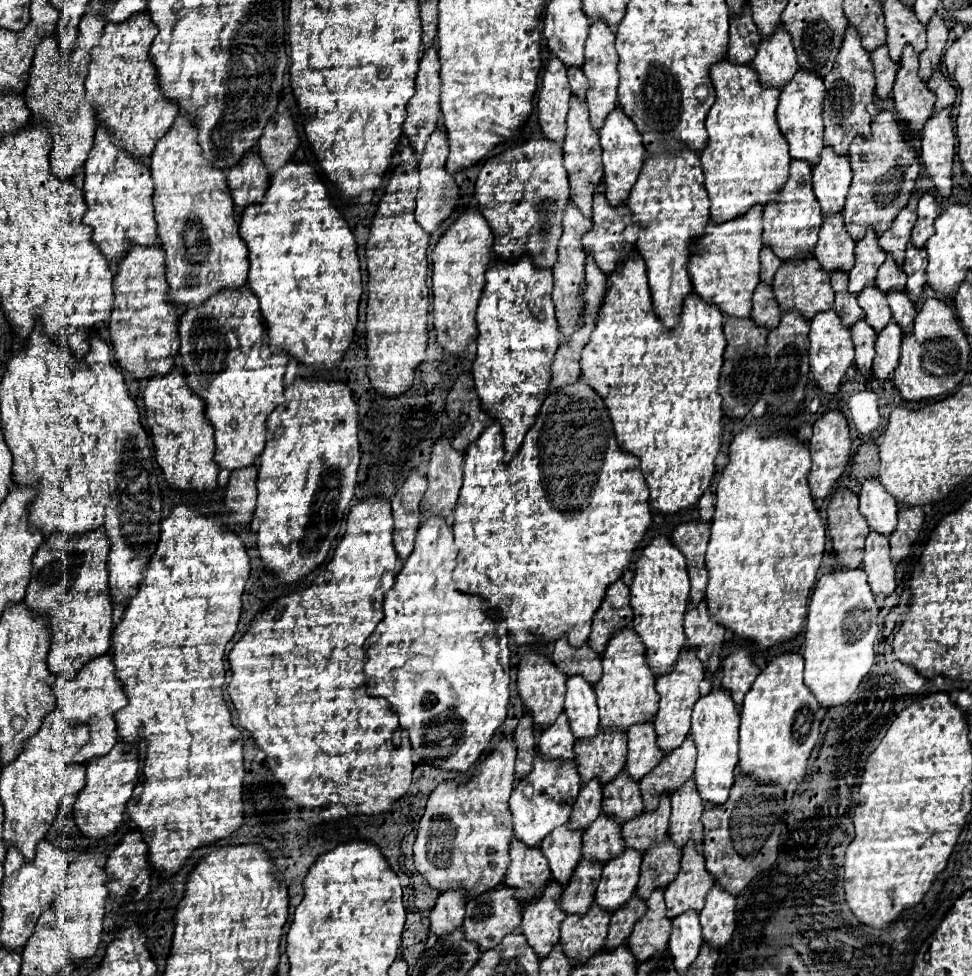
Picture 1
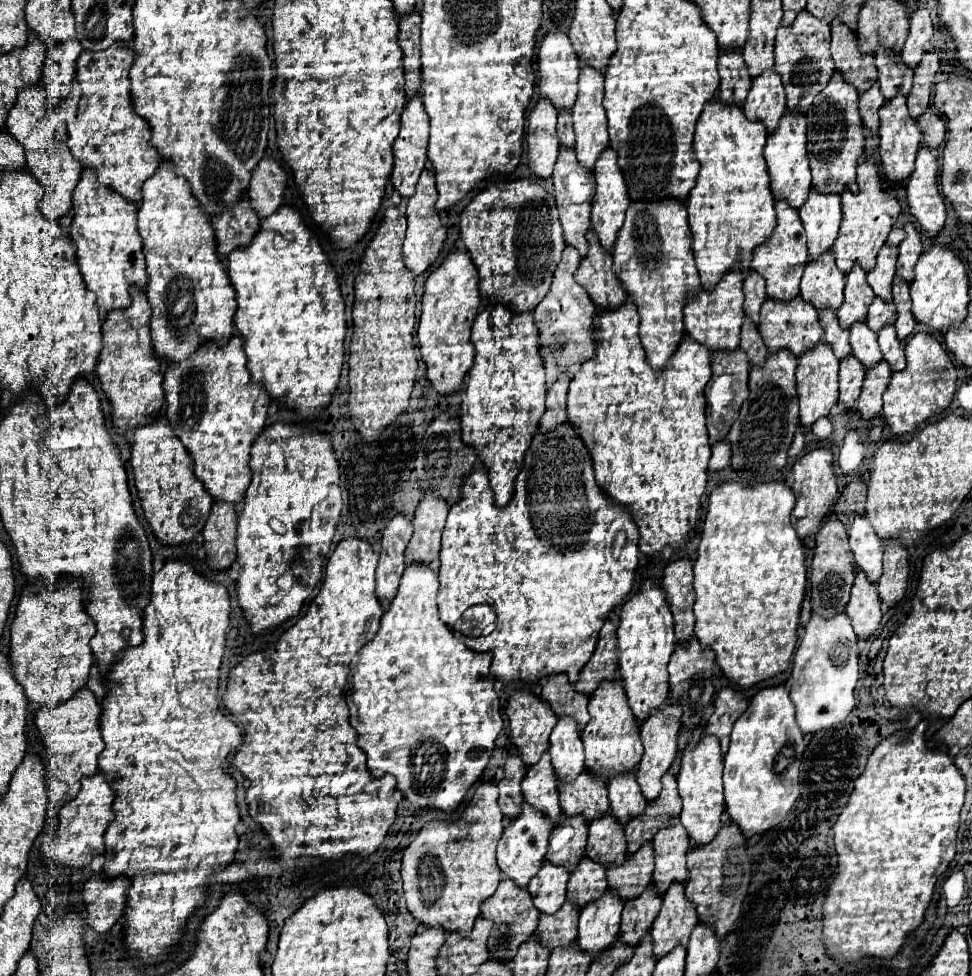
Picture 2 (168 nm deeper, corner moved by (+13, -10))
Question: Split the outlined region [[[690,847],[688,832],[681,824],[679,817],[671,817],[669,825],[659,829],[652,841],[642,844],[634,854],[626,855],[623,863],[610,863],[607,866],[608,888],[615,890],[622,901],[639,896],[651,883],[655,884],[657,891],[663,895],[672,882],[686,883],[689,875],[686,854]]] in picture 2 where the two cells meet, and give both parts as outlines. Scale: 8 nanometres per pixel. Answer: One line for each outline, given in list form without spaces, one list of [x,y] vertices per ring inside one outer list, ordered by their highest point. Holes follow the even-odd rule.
[[[671,817],[669,825],[657,831],[652,843],[655,862],[652,884],[663,895],[672,882],[686,883],[689,875],[686,854],[691,841],[679,817]]]
[[[650,841],[642,844],[634,854],[626,855],[623,863],[607,866],[608,888],[615,890],[622,901],[635,898],[652,883],[654,866],[654,848]]]

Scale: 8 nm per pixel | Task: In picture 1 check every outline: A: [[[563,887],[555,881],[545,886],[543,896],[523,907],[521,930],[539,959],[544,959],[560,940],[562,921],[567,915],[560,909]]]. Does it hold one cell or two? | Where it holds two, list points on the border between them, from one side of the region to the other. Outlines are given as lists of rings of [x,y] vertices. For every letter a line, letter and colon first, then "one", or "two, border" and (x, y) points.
A: one

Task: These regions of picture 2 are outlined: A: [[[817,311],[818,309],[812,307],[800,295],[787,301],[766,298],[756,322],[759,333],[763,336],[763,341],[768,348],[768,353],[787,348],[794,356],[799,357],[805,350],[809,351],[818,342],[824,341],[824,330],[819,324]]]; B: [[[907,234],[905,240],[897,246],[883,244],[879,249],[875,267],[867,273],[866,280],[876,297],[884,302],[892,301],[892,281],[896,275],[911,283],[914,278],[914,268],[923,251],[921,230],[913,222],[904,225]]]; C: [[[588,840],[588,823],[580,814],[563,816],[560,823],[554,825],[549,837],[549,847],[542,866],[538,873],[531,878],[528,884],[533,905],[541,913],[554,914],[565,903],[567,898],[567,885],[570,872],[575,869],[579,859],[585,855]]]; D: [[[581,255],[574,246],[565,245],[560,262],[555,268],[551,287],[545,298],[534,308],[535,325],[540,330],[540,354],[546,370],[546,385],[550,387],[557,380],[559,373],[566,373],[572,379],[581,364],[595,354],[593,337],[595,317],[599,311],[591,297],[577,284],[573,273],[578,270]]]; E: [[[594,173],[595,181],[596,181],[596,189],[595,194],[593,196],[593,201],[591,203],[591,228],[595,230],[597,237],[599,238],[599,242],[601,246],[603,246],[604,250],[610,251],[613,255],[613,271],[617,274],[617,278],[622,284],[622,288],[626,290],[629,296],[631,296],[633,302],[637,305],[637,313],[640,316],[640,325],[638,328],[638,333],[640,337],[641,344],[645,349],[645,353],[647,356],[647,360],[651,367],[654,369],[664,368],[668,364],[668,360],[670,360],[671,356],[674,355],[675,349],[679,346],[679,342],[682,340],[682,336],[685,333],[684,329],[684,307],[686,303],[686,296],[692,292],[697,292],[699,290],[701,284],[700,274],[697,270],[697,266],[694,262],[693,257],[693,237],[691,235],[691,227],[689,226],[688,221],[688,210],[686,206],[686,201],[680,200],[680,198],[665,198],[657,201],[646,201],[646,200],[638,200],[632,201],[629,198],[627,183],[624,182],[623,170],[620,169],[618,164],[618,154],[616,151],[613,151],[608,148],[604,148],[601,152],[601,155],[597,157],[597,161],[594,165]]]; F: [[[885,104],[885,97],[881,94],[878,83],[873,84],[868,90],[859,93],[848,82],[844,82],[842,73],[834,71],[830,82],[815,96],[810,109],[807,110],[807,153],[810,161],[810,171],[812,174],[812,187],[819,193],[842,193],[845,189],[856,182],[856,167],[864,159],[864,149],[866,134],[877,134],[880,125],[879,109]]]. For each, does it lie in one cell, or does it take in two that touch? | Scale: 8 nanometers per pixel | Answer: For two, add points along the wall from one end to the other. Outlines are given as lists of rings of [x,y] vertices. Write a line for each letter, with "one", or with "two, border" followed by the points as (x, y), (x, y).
A: one
B: two, border (898, 247), (895, 262), (896, 274)
C: two, border (545, 859), (561, 865), (569, 873)
D: one
E: two, border (632, 201), (624, 211), (623, 221), (614, 238), (611, 251)
F: two, border (860, 93), (858, 96), (858, 111), (863, 127), (867, 131)

